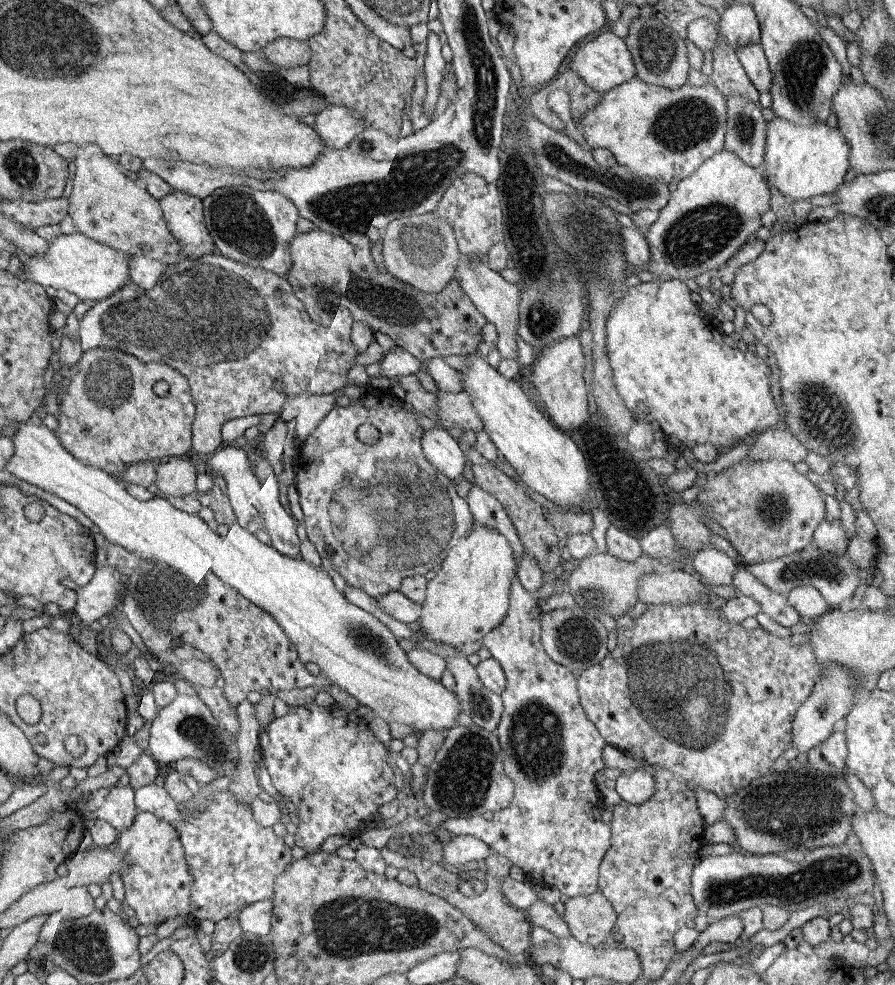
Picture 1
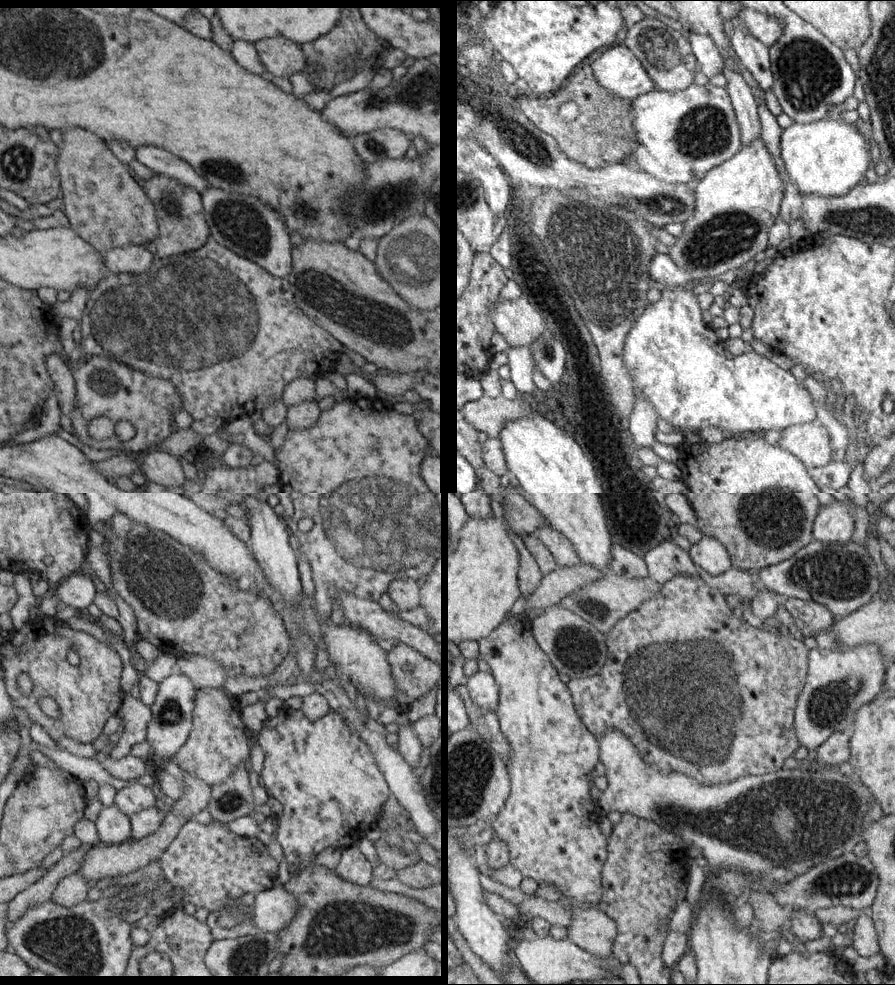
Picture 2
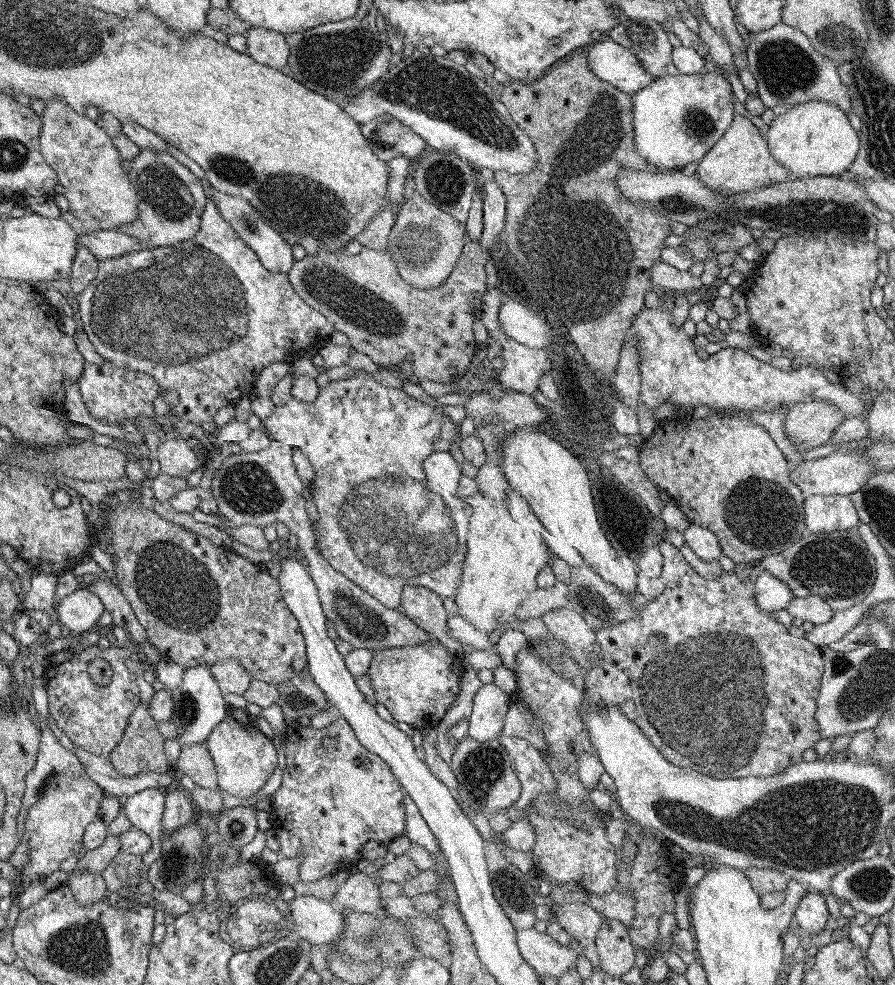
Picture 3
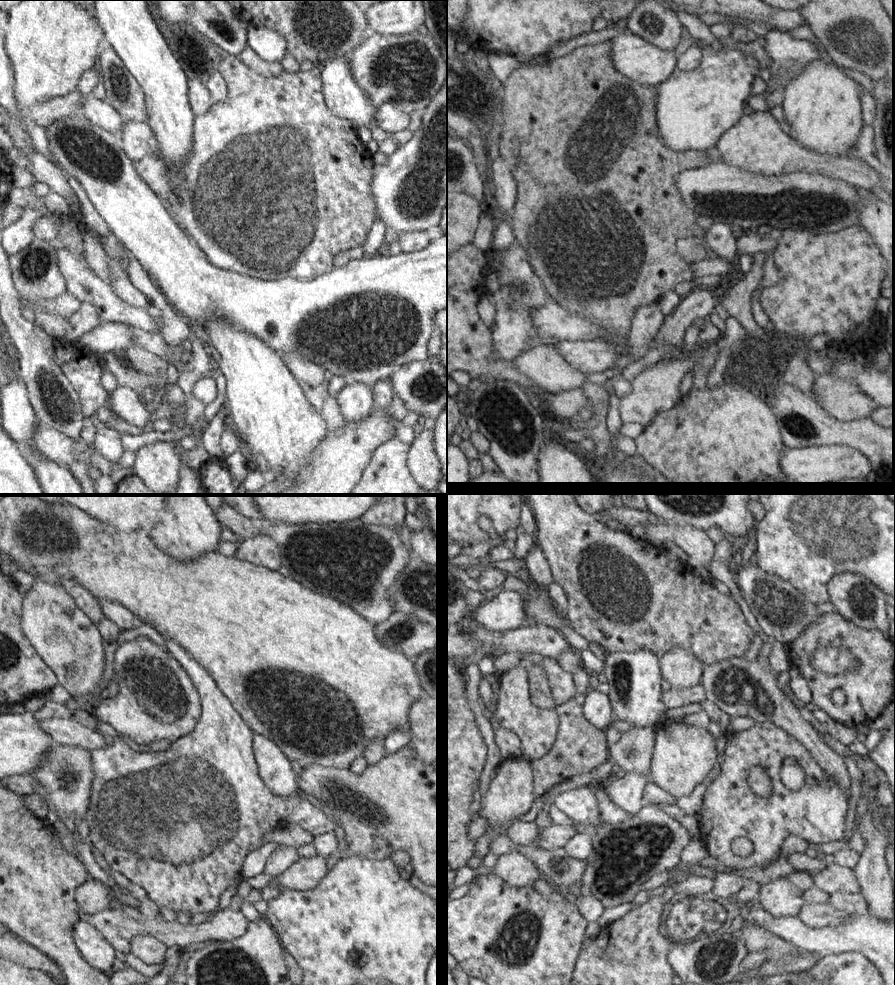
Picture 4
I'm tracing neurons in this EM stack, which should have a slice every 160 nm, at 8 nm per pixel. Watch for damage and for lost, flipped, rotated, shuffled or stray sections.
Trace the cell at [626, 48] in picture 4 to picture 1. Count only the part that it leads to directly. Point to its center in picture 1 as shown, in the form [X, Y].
[604, 64]

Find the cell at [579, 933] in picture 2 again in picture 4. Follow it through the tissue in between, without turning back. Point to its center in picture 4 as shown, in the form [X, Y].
[157, 465]

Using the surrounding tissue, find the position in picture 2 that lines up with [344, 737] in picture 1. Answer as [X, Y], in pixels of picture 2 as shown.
[332, 738]

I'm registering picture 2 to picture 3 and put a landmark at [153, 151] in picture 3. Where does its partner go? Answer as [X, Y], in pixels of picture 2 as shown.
[156, 161]

